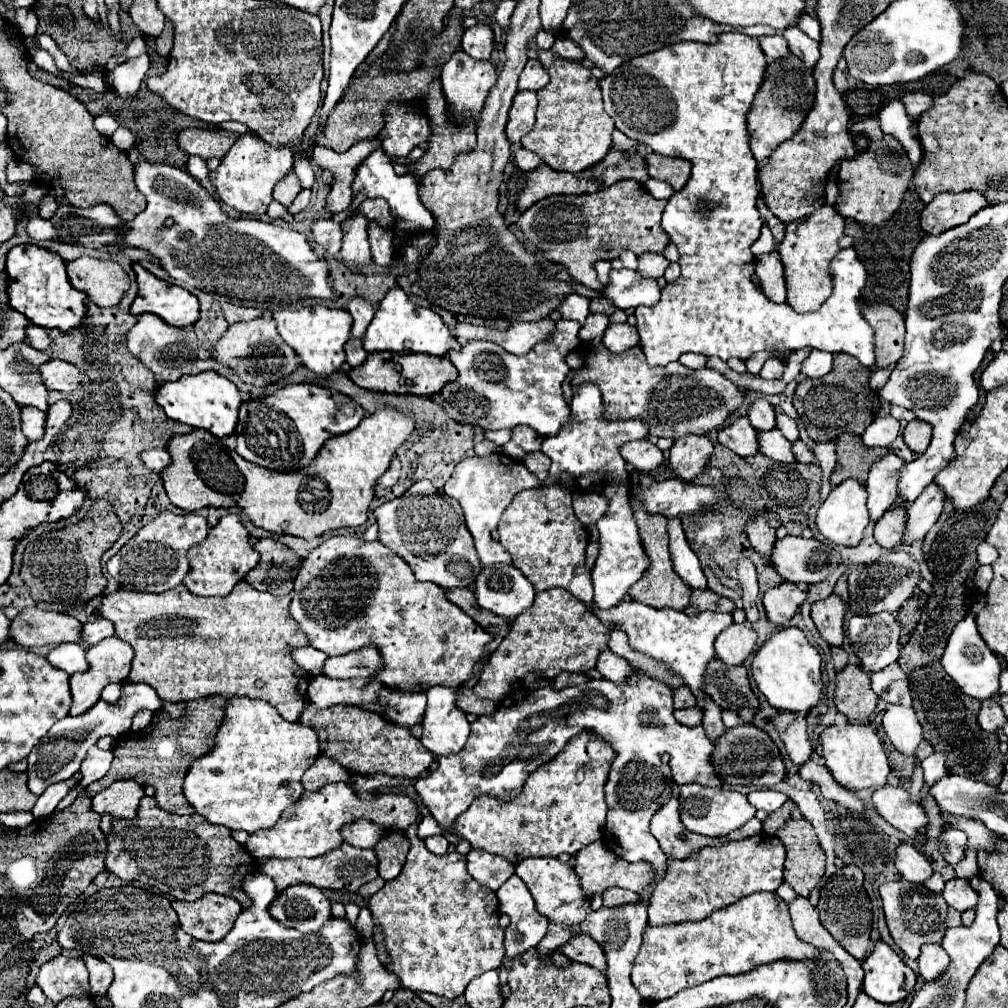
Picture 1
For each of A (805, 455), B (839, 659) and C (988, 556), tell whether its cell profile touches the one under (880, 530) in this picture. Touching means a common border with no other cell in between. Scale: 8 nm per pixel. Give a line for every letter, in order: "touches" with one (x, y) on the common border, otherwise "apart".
A: apart
B: apart
C: apart

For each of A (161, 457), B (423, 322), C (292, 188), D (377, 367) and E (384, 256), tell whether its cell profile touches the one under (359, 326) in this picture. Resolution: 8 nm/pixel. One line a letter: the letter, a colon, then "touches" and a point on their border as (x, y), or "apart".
A: apart
B: touches (369, 323)
C: apart
D: apart
E: apart

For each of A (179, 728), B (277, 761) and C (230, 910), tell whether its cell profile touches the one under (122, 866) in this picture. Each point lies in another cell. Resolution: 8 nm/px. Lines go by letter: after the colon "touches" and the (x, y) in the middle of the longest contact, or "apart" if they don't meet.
A: touches (169, 811)
B: touches (213, 823)
C: touches (214, 893)

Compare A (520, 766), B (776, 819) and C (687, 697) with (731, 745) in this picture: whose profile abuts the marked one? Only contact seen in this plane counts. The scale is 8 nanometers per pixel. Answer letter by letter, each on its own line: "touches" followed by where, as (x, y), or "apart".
A: touches (715, 767)
B: apart
C: apart

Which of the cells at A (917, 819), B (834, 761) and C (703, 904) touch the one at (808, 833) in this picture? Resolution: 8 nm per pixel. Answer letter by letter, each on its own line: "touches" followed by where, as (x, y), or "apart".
A: apart
B: apart
C: touches (784, 853)

